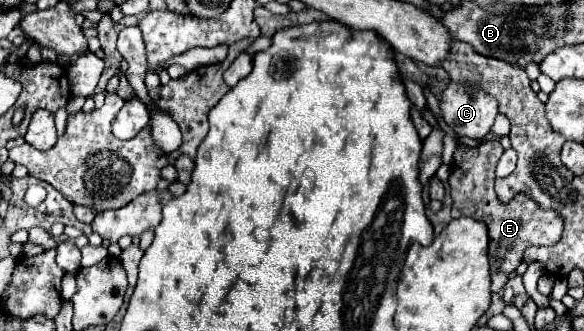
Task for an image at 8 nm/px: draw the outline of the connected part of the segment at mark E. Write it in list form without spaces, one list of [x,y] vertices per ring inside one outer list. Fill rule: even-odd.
[[[481,142],[477,148],[469,148],[459,144],[453,156],[451,164],[451,176],[449,176],[449,194],[453,198],[451,216],[469,216],[473,220],[479,220],[489,230],[489,266],[491,266],[491,292],[499,292],[507,280],[509,274],[521,264],[523,252],[529,246],[551,246],[561,238],[563,232],[563,218],[555,210],[541,208],[531,196],[527,194],[515,194],[509,204],[501,204],[497,200],[497,194],[493,190],[495,182],[495,166],[501,158],[503,148],[495,142]]]

